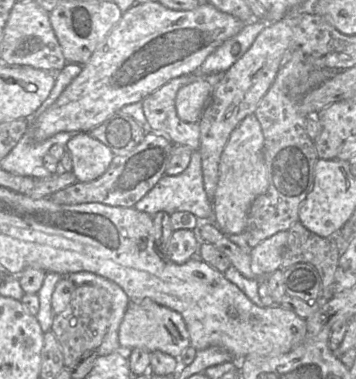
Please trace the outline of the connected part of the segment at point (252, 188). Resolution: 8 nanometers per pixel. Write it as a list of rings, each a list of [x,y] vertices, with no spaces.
[[[255,114],[245,117],[232,131],[219,162],[219,179],[212,200],[214,220],[224,234],[242,234],[252,202],[269,187],[264,159],[264,136]]]

